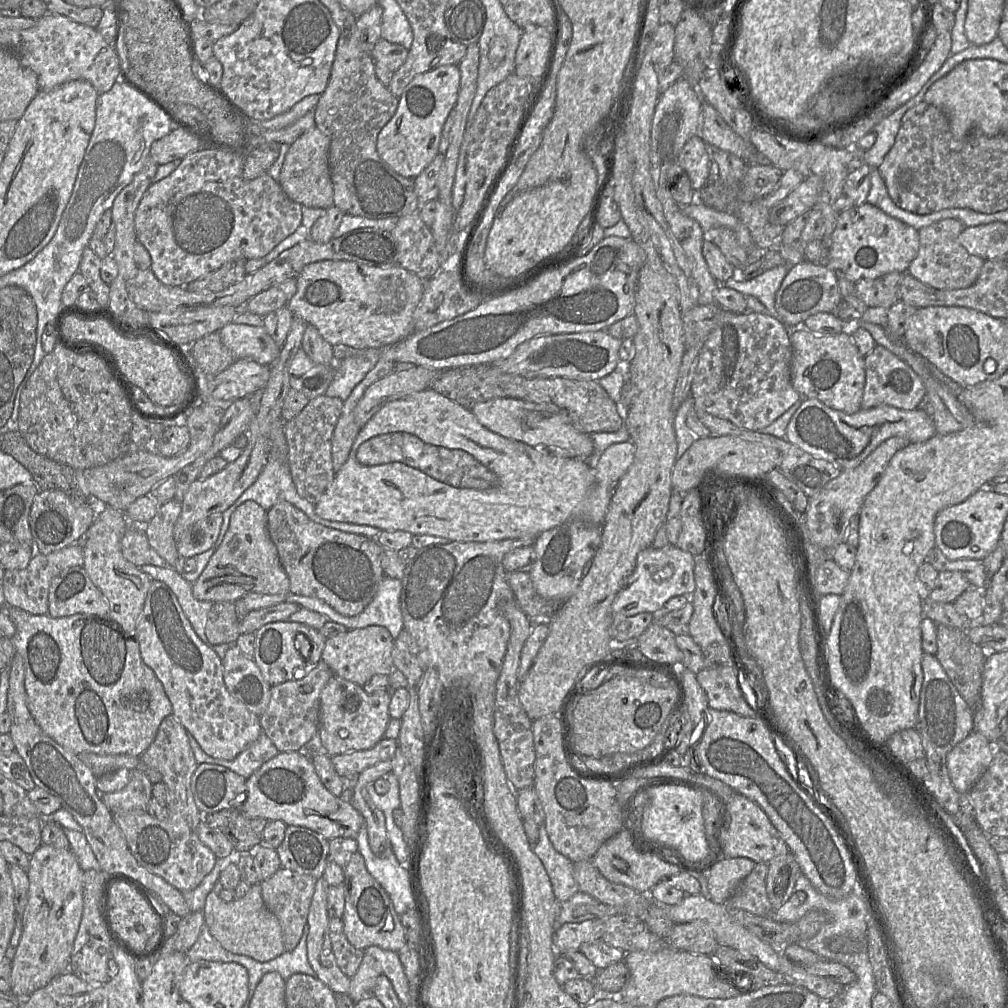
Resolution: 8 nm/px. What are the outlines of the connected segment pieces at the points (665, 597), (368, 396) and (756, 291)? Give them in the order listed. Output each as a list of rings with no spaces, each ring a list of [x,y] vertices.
[[[670,542],[660,549],[649,546],[638,553],[632,574],[612,603],[614,617],[629,617],[642,612],[660,614],[665,612],[664,605],[670,598],[680,595],[691,597],[695,588],[694,555]]]
[[[415,366],[410,370],[391,373],[385,378],[375,382],[371,385],[357,404],[355,408],[355,422],[359,429],[363,428],[365,424],[372,418],[372,416],[388,402],[401,399],[410,394],[429,389],[431,384],[440,377],[440,373],[435,369],[428,369],[421,366]]]
[[[785,263],[767,270],[751,280],[729,279],[725,283],[719,284],[734,289],[745,296],[758,298],[765,305],[767,313],[778,318],[775,310],[775,296],[792,266]]]

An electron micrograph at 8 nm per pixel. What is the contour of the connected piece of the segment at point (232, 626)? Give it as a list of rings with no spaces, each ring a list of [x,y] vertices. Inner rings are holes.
[[[217,602],[209,610],[205,625],[205,635],[211,646],[235,644],[240,636],[240,617],[235,602]]]

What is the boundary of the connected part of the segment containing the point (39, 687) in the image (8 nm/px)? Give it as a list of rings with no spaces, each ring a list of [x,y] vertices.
[[[8,607],[8,615],[15,625],[15,634],[12,643],[24,662],[24,685],[26,703],[36,723],[42,731],[61,745],[65,750],[78,755],[89,752],[99,755],[127,754],[140,757],[151,745],[157,734],[162,720],[172,714],[172,705],[167,697],[162,683],[155,673],[143,661],[140,655],[139,643],[134,633],[127,633],[109,614],[92,616],[86,614],[74,614],[67,617],[54,618],[48,614],[31,614],[17,607]]]

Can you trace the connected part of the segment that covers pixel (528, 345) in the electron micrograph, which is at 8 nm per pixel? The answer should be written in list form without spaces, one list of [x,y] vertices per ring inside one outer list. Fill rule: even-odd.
[[[607,331],[541,335],[519,345],[508,358],[490,364],[504,373],[526,378],[598,381],[615,370],[622,341]]]

